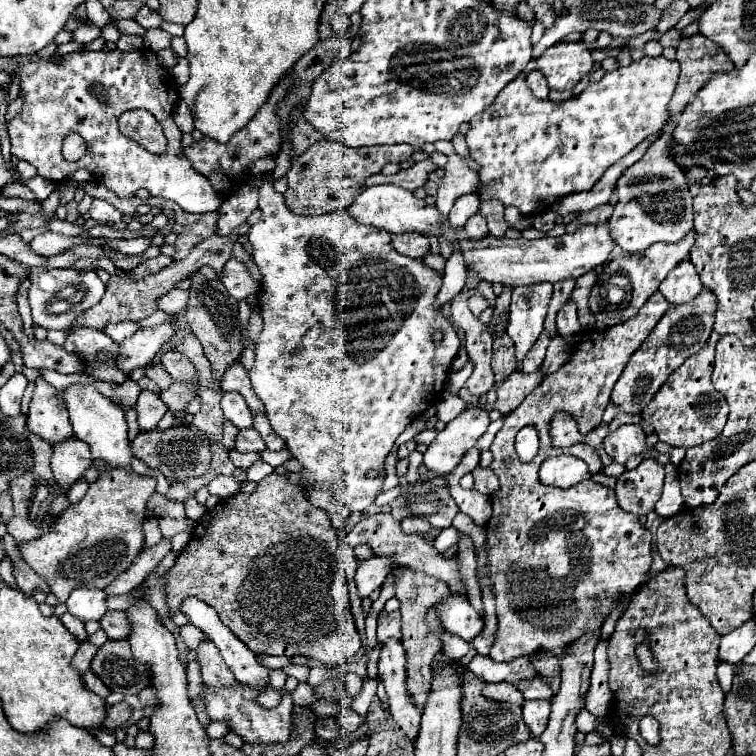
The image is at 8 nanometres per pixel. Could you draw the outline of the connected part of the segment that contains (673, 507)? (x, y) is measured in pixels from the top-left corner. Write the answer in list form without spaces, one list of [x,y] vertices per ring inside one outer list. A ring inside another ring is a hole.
[[[667,463],[665,465],[665,485],[663,485],[663,495],[655,505],[655,513],[661,515],[663,519],[673,517],[683,509],[683,497],[679,491],[679,471],[675,465]]]

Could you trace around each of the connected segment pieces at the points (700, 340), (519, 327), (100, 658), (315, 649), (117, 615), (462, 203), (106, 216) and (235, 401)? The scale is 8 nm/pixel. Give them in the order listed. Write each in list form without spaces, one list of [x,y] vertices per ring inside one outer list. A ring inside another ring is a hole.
[[[703,289],[693,303],[685,305],[671,305],[661,317],[661,321],[655,325],[655,331],[649,333],[649,337],[643,341],[641,349],[633,353],[629,359],[629,365],[623,369],[623,375],[619,377],[617,385],[611,393],[611,403],[629,415],[641,415],[643,409],[649,405],[649,401],[655,397],[655,393],[661,389],[661,385],[667,381],[667,377],[683,365],[687,357],[697,353],[707,345],[707,339],[713,331],[713,313],[715,313],[717,299],[713,293]]]
[[[549,282],[521,285],[513,289],[507,335],[515,343],[519,371],[521,371],[523,357],[527,355],[527,351],[533,347],[539,333],[543,331],[543,321],[552,293],[553,284]]]
[[[107,641],[103,647],[99,647],[97,657],[93,659],[91,671],[95,671],[95,675],[111,689],[123,695],[137,695],[139,691],[143,691],[145,687],[151,687],[151,671],[147,665],[143,665],[141,661],[137,661],[131,655],[131,645],[129,641]]]
[[[271,473],[269,477],[265,477],[263,481],[257,483],[255,491],[253,493],[239,493],[235,497],[229,497],[229,499],[221,499],[217,503],[215,509],[207,511],[195,525],[193,533],[191,533],[191,541],[189,545],[179,553],[175,565],[165,573],[165,599],[167,599],[167,607],[169,607],[169,613],[179,613],[177,609],[181,607],[181,603],[187,599],[187,597],[197,597],[199,601],[211,605],[219,619],[223,621],[223,625],[227,625],[255,655],[259,653],[265,653],[265,655],[287,655],[287,657],[293,657],[293,655],[303,655],[303,657],[309,657],[309,659],[315,659],[319,663],[323,663],[329,671],[337,671],[337,667],[341,665],[347,665],[351,661],[351,657],[357,655],[357,651],[361,649],[361,637],[355,629],[355,623],[353,623],[353,615],[351,615],[351,603],[349,603],[349,593],[347,593],[347,587],[345,587],[345,597],[339,595],[339,589],[337,587],[337,581],[339,581],[339,565],[335,561],[335,551],[337,551],[337,545],[339,545],[339,539],[337,539],[337,533],[333,529],[333,523],[327,515],[327,511],[323,509],[317,509],[313,507],[307,497],[305,497],[305,491],[303,487],[299,485],[293,485],[289,483],[289,479],[285,475],[277,475],[277,473]]]
[[[109,611],[99,623],[107,631],[109,639],[127,639],[131,633],[131,621],[123,611]]]
[[[475,193],[459,197],[459,199],[455,201],[451,213],[449,213],[451,225],[453,225],[453,227],[463,227],[465,221],[467,221],[473,213],[477,213],[477,209],[479,209],[479,197],[477,197]]]
[[[93,199],[93,205],[89,209],[89,217],[93,221],[103,221],[103,223],[113,223],[113,221],[119,221],[123,215],[119,209],[115,209],[111,203],[103,201],[103,199]]]
[[[223,393],[221,397],[221,411],[227,421],[231,421],[237,429],[253,427],[253,415],[239,393]]]

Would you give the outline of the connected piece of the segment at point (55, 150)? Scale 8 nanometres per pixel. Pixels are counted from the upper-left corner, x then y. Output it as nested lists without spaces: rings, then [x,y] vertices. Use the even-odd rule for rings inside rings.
[[[149,49],[139,51],[77,51],[63,55],[61,61],[51,59],[35,59],[35,61],[21,61],[9,75],[19,79],[21,93],[25,95],[25,103],[17,117],[7,123],[9,139],[11,139],[11,155],[31,163],[37,173],[49,181],[67,181],[79,167],[89,169],[99,181],[103,181],[109,189],[113,189],[119,197],[131,197],[139,187],[149,189],[151,195],[165,197],[181,205],[189,213],[209,213],[217,211],[223,205],[223,197],[215,191],[207,177],[191,169],[189,159],[183,153],[181,145],[181,131],[173,123],[171,113],[175,109],[177,99],[177,81],[175,77],[157,63],[157,57]],[[129,109],[147,109],[147,111],[163,111],[163,121],[167,121],[167,151],[163,155],[153,155],[137,145],[133,139],[119,133],[119,117]],[[69,133],[83,135],[87,143],[87,153],[83,159],[75,163],[67,163],[61,155],[61,143]]]

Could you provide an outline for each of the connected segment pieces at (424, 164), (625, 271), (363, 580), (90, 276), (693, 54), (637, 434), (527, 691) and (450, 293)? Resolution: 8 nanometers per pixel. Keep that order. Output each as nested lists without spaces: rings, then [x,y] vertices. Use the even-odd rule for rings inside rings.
[[[421,161],[421,163],[415,163],[413,167],[409,169],[403,169],[401,173],[397,175],[375,175],[375,177],[369,177],[369,181],[365,181],[367,185],[383,185],[383,183],[393,183],[393,185],[401,185],[409,191],[415,191],[419,187],[423,187],[427,181],[429,181],[429,173],[433,173],[437,169],[437,165],[433,165],[433,161]]]
[[[689,233],[689,237],[685,237],[685,239],[679,241],[679,243],[673,243],[673,245],[669,245],[669,243],[657,243],[657,245],[651,245],[643,255],[623,255],[623,257],[611,261],[609,265],[605,265],[605,271],[603,271],[603,273],[607,273],[607,275],[621,273],[621,275],[627,275],[627,277],[631,279],[631,301],[629,301],[623,309],[615,311],[615,313],[613,313],[613,309],[609,311],[609,307],[603,307],[603,311],[597,311],[597,309],[601,309],[601,307],[597,307],[599,289],[597,289],[597,285],[595,285],[595,287],[593,287],[593,293],[591,293],[591,299],[589,299],[589,305],[591,305],[593,315],[597,317],[597,321],[603,323],[605,327],[611,327],[611,325],[623,323],[623,321],[627,321],[629,317],[633,317],[633,315],[643,307],[643,303],[659,289],[659,285],[661,285],[661,281],[667,277],[667,273],[669,273],[671,269],[675,269],[677,263],[681,263],[683,259],[687,259],[693,241],[695,241],[695,233]]]
[[[373,555],[371,559],[363,561],[359,565],[359,569],[357,569],[357,575],[355,575],[355,583],[357,583],[359,595],[361,597],[367,597],[371,591],[379,589],[383,585],[385,577],[395,567],[399,567],[399,563],[393,557],[377,557],[377,555]]]
[[[29,269],[31,289],[29,289],[29,305],[33,313],[33,323],[45,329],[61,329],[67,331],[69,325],[81,315],[85,309],[93,307],[101,301],[105,293],[103,281],[95,275],[95,271],[79,271],[79,269]]]
[[[699,33],[681,39],[677,47],[677,61],[681,63],[681,77],[673,99],[667,105],[667,113],[671,117],[683,113],[689,99],[711,79],[713,73],[725,73],[733,69],[733,63],[725,51]]]
[[[623,425],[617,431],[609,433],[609,437],[605,439],[605,451],[609,453],[609,457],[615,463],[623,463],[633,457],[633,455],[641,455],[643,459],[647,457],[659,457],[659,453],[655,451],[655,447],[649,447],[645,443],[645,431],[641,425]]]
[[[535,677],[531,681],[523,681],[521,685],[517,685],[517,689],[525,695],[525,699],[547,699],[547,701],[551,701],[555,695],[553,689],[541,677]]]
[[[453,251],[451,259],[447,261],[447,267],[445,267],[445,277],[443,277],[443,285],[441,285],[441,291],[437,295],[437,301],[435,305],[441,309],[447,301],[451,301],[465,285],[465,261],[463,261],[463,255],[461,251]]]

